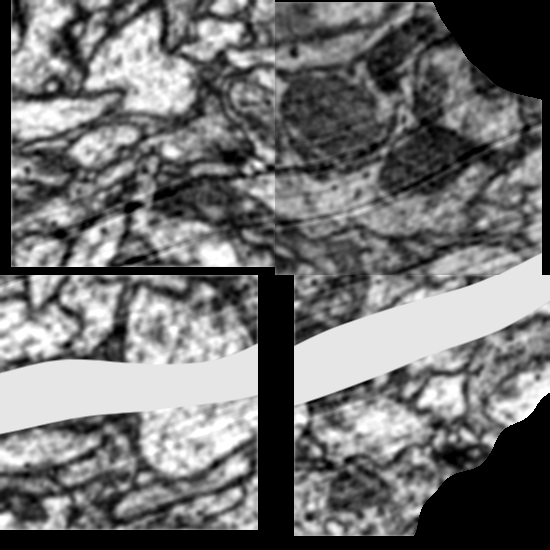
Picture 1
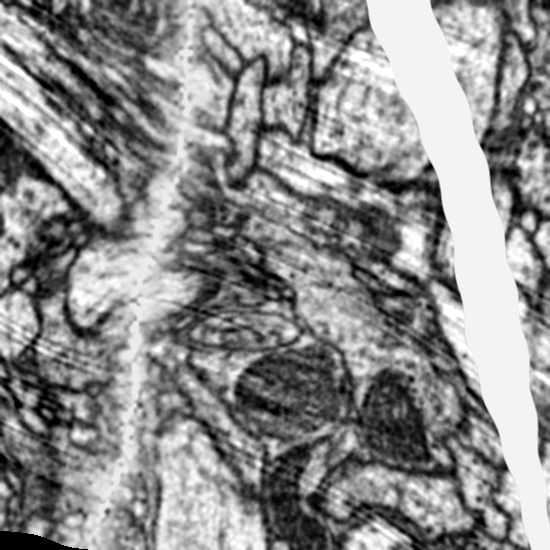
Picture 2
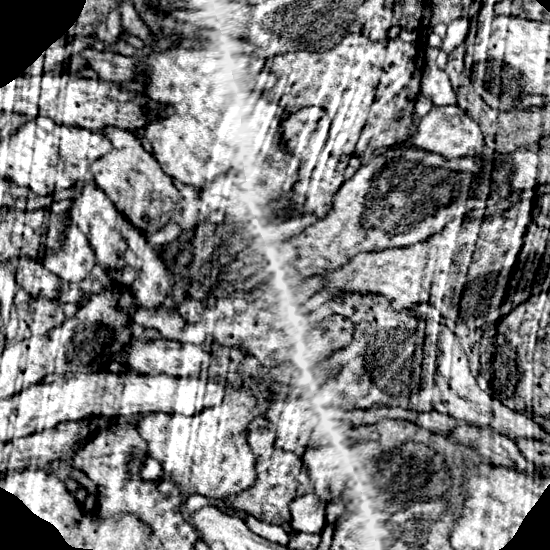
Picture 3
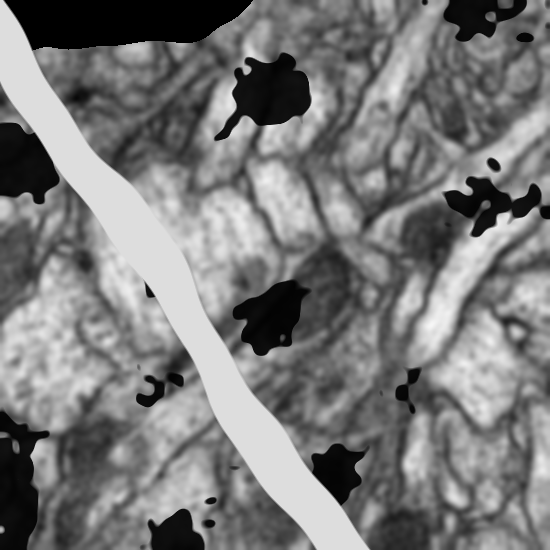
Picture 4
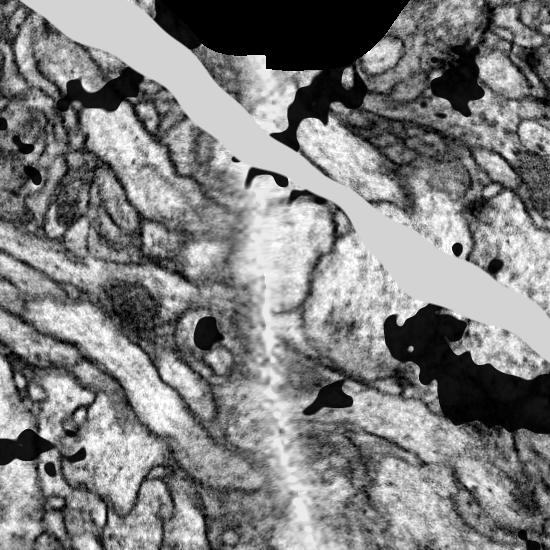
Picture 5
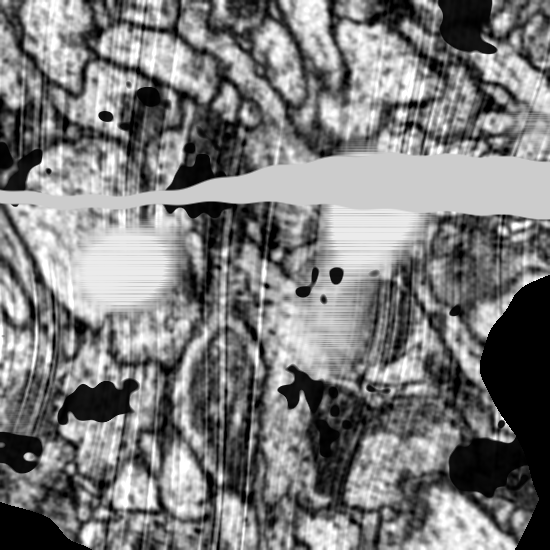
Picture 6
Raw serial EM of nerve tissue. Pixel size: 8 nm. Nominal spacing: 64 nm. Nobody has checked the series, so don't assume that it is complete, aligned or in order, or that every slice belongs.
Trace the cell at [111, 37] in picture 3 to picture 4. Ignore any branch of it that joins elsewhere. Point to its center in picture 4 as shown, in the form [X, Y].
[134, 101]

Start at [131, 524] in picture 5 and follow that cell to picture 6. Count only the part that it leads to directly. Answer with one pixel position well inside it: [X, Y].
[450, 116]

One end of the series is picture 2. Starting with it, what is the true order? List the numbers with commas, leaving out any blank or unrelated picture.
2, 1, 6, 3, 4, 5

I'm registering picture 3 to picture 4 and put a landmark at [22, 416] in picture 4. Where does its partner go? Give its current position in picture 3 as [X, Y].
[416, 98]

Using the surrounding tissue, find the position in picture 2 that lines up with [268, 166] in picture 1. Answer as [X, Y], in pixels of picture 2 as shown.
[294, 308]

